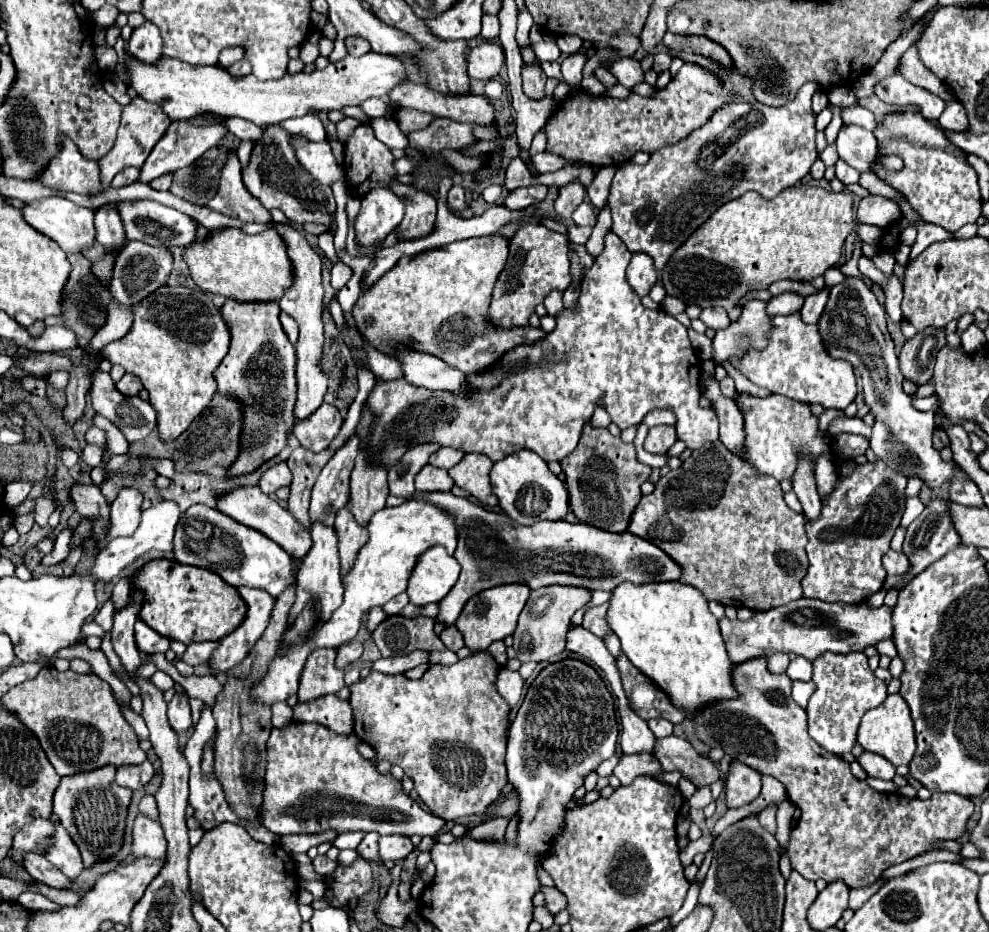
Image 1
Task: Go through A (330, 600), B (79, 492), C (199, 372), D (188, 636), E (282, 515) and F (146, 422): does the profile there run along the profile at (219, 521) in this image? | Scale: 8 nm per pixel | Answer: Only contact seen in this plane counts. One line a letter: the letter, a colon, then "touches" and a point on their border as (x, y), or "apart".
A: touches (296, 573)
B: apart
C: apart
D: touches (206, 569)
E: touches (260, 532)
F: apart

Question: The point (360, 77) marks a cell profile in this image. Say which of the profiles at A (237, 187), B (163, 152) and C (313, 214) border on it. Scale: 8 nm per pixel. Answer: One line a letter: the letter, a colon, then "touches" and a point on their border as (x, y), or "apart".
A: apart
B: touches (182, 119)
C: touches (268, 123)

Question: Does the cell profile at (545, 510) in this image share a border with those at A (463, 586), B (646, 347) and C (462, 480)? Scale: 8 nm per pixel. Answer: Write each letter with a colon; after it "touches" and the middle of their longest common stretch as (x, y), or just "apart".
A: touches (526, 524)
B: touches (520, 451)
C: touches (491, 486)

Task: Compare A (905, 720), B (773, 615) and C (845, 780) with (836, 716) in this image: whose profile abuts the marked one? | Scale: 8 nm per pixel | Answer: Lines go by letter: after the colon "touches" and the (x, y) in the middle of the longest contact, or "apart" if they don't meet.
A: touches (865, 713)
B: touches (836, 653)
C: touches (815, 740)

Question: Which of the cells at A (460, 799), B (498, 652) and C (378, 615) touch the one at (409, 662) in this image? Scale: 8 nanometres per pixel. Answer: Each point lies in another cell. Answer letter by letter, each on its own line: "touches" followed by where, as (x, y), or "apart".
A: touches (386, 674)
B: apart
C: apart

